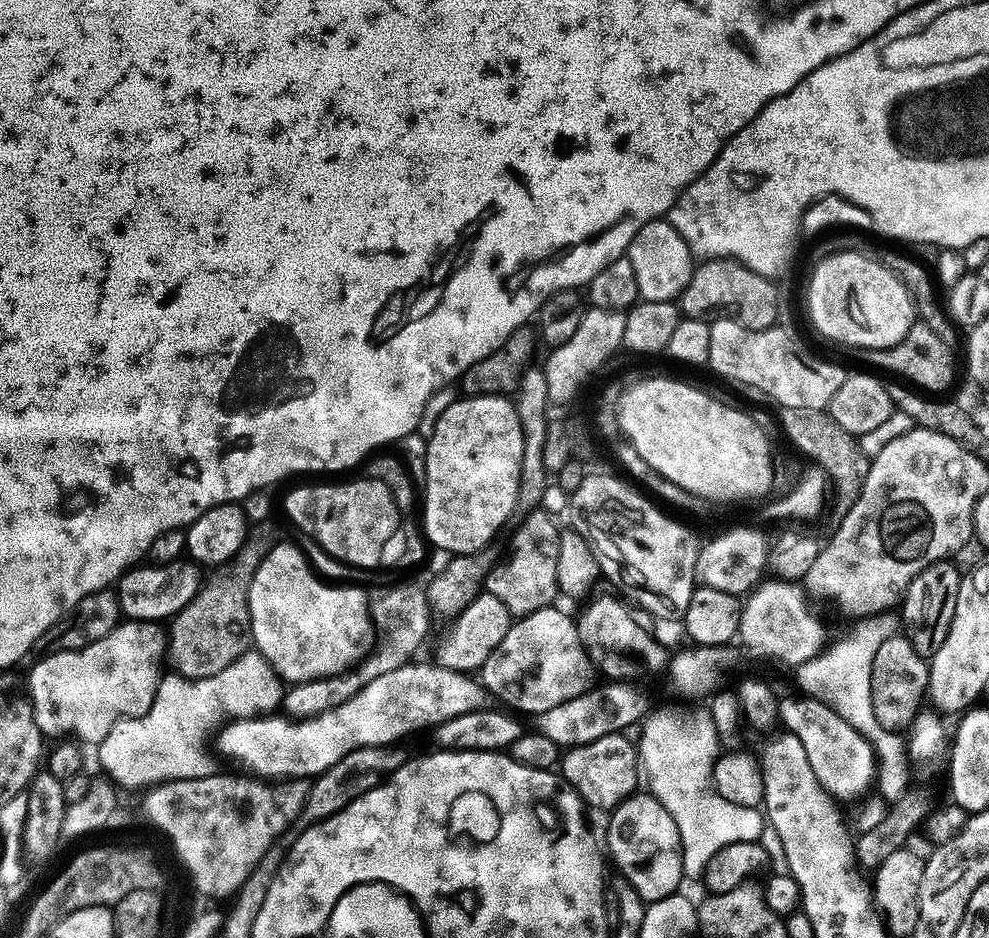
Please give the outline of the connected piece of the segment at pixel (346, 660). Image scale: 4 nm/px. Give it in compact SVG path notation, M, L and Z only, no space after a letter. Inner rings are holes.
M295 543L292 544L276 544L274 550L262 558L262 566L258 566L254 582L250 582L248 605L255 651L261 652L268 659L281 680L293 686L345 672L358 664L373 647L374 631L369 614L369 593L364 593L358 588L360 586L339 588L339 583L321 578L304 552Z

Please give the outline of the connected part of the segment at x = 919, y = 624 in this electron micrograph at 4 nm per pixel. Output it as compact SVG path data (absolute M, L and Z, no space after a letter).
M939 560L916 575L907 587L900 604L903 635L908 637L916 653L925 658L934 655L942 647L942 642L946 642L946 630L950 628L950 621L954 616L962 572L952 563L954 562L950 560Z

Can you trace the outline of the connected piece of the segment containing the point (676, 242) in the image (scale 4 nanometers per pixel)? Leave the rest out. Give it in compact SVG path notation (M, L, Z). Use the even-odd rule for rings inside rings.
M661 218L650 221L630 242L626 253L626 259L630 266L634 266L634 278L638 278L638 290L640 300L650 302L675 301L684 292L684 287L690 282L694 267L694 257L690 246L674 230L674 226L669 224L667 219Z

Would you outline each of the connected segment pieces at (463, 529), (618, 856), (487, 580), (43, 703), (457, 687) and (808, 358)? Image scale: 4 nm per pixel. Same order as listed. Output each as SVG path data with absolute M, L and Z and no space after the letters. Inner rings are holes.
M503 396L457 398L438 418L434 434L427 439L426 482L422 487L422 532L427 543L457 556L483 553L483 548L495 538L496 531L511 518L512 511L517 511L522 458L522 426L511 399Z
M643 791L633 792L617 808L611 809L606 852L611 863L612 860L616 863L619 875L638 890L645 902L651 902L673 895L685 874L678 826L674 818L670 818L670 810L666 810L656 796Z
M532 510L512 532L508 549L497 564L493 563L482 581L483 591L494 594L514 618L529 616L538 610L555 605L558 600L558 546L561 529L556 528L548 512Z
M129 620L117 624L114 630L110 630L110 634L106 634L106 638L98 638L98 642L94 642L90 646L80 649L78 652L54 652L45 655L44 660L40 660L28 672L28 680L26 676L26 695L32 702L32 713L36 719L38 730L48 738L58 736L56 738L76 737L79 741L85 740L92 746L98 746L106 738L106 734L110 734L110 730L119 720L128 720L131 716L141 716L146 714L146 710L150 710L150 706L156 697L156 686L162 679L162 671L160 672L160 664L162 668L162 659L166 654L166 632L159 623L150 620Z
M409 662L391 670L388 674L379 675L360 690L349 700L341 704L334 704L324 712L307 719L289 718L284 714L265 714L247 719L233 719L219 729L220 752L237 760L245 773L256 778L263 778L268 782L283 782L286 780L302 780L321 776L338 758L346 758L359 748L378 746L379 744L394 744L403 741L403 736L408 736L418 728L428 725L437 726L450 718L458 718L467 712L477 712L479 708L489 703L490 697L484 691L484 685L479 679L473 678L467 672L446 670L442 665L429 662L429 664L416 664Z
M713 319L710 324L710 368L718 375L725 376L725 381L737 379L758 386L773 401L776 399L781 409L827 409L834 394L838 394L838 386L842 386L846 369L832 360L815 356L794 333L780 327L750 330L733 320Z

